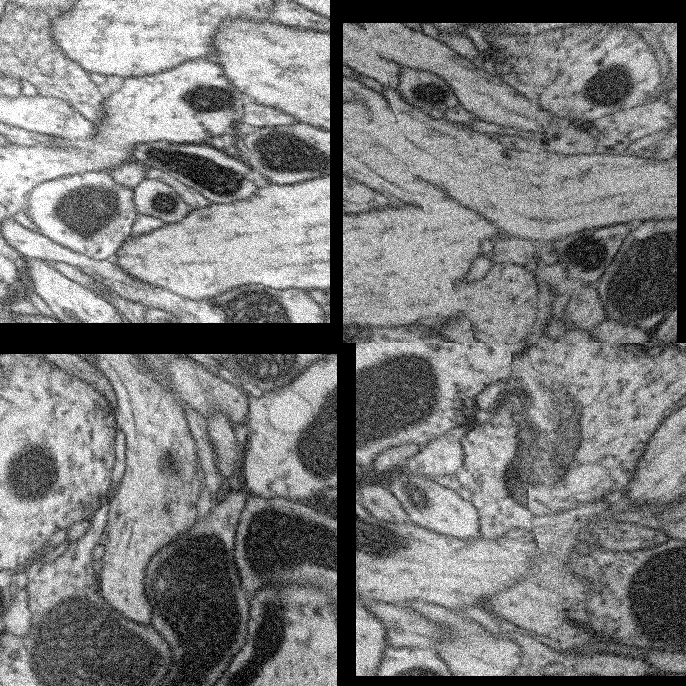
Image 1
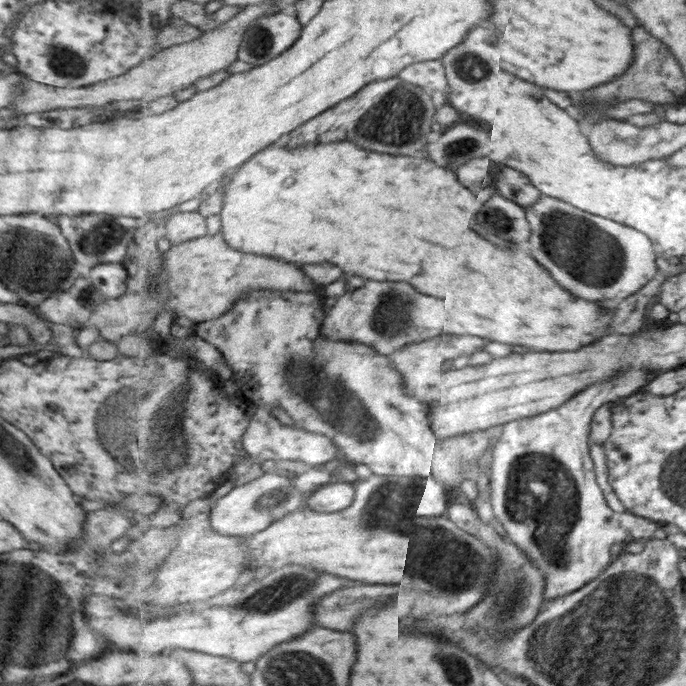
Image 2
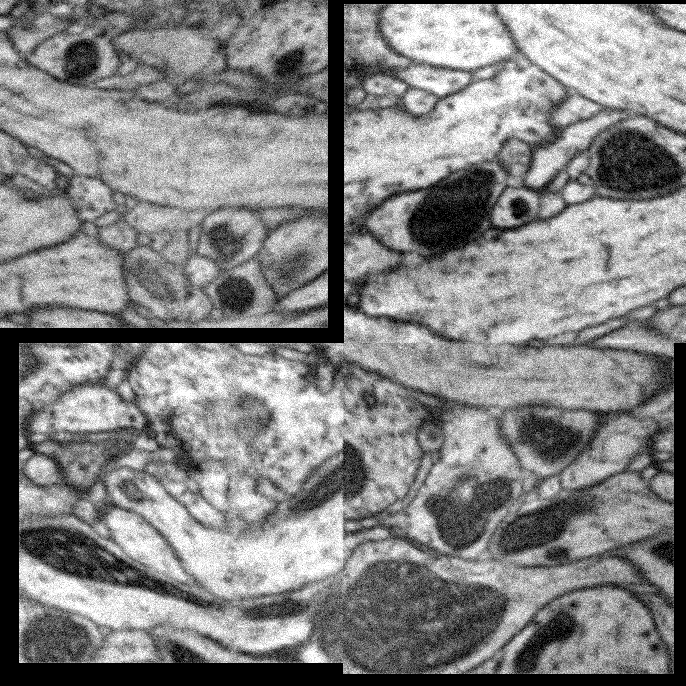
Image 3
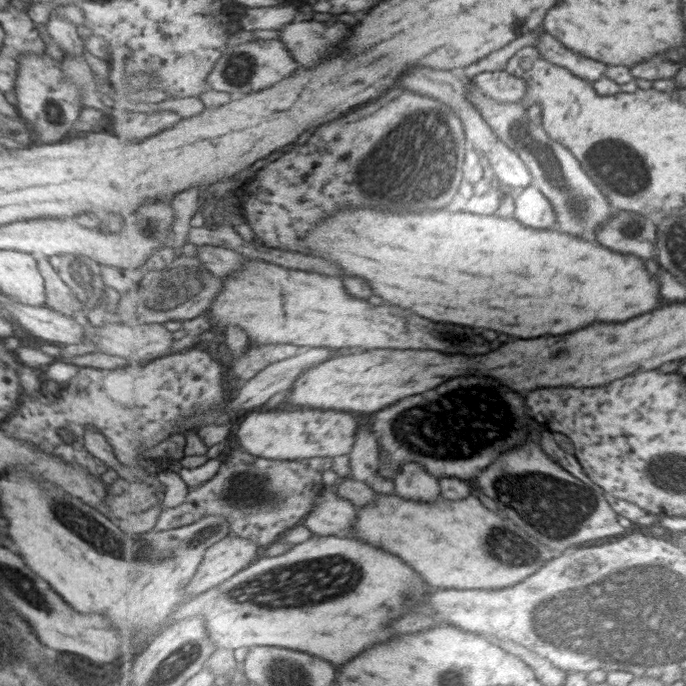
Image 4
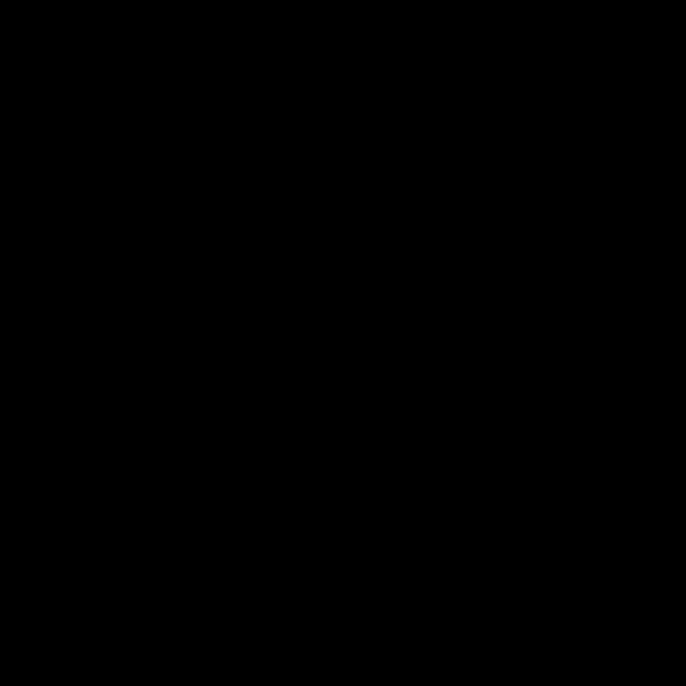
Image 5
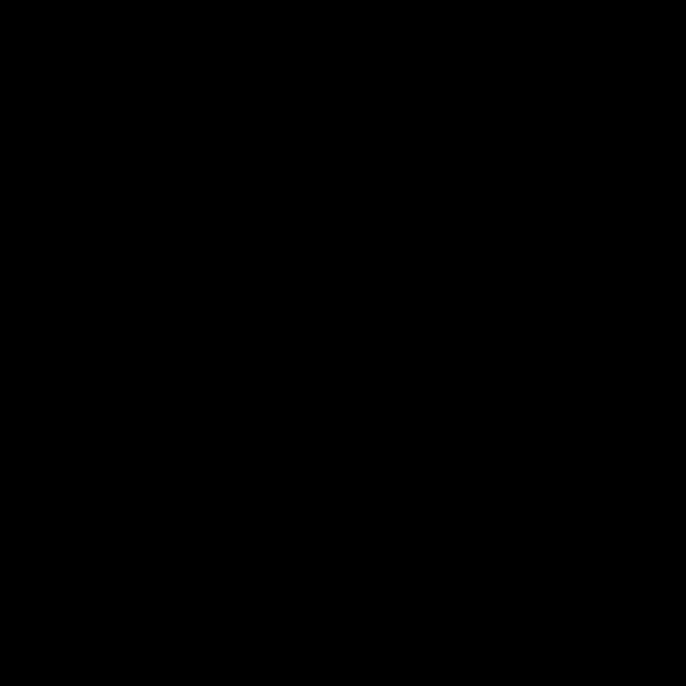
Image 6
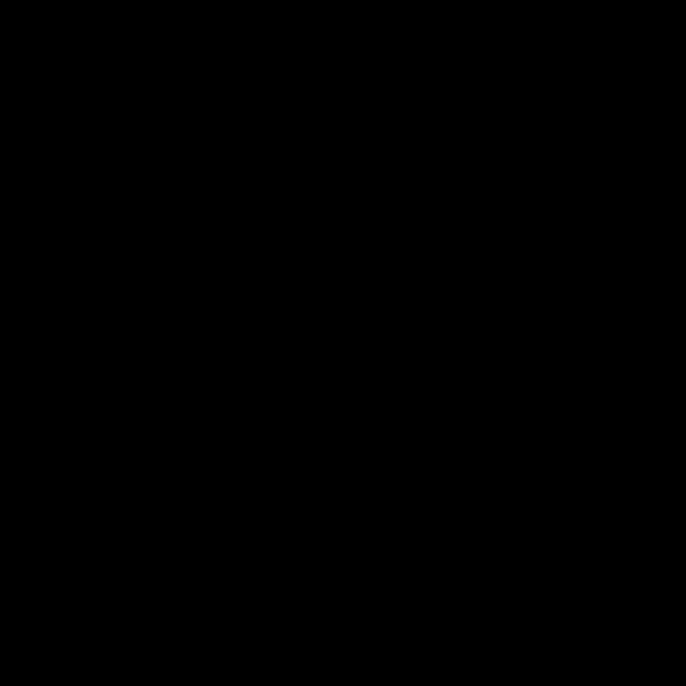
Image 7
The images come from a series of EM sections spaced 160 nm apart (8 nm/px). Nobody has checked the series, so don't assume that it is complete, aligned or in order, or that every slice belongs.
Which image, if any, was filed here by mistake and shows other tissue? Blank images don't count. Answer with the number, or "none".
none

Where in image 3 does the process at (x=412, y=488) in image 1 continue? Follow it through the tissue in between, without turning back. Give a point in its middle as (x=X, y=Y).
(x=316, y=536)

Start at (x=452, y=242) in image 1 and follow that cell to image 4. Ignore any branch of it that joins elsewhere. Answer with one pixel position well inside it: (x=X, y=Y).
(x=467, y=275)

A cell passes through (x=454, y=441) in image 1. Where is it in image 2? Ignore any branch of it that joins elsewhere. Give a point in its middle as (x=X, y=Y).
(x=266, y=439)

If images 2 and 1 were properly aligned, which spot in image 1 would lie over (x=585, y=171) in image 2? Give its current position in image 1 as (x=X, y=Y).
(x=80, y=138)

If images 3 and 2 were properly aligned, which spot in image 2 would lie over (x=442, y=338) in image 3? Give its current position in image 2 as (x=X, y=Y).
(x=586, y=343)

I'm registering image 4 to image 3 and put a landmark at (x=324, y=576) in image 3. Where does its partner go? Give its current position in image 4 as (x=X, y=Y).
(x=45, y=583)

